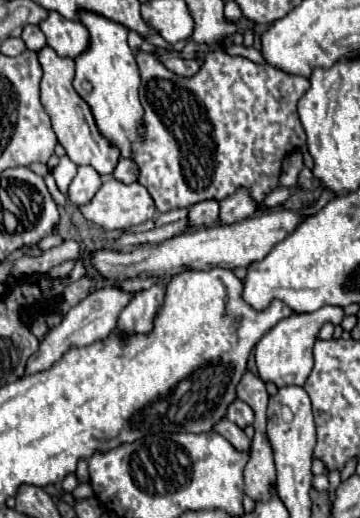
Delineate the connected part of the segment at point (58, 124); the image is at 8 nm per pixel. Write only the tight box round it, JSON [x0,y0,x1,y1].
[39,47,119,177]

